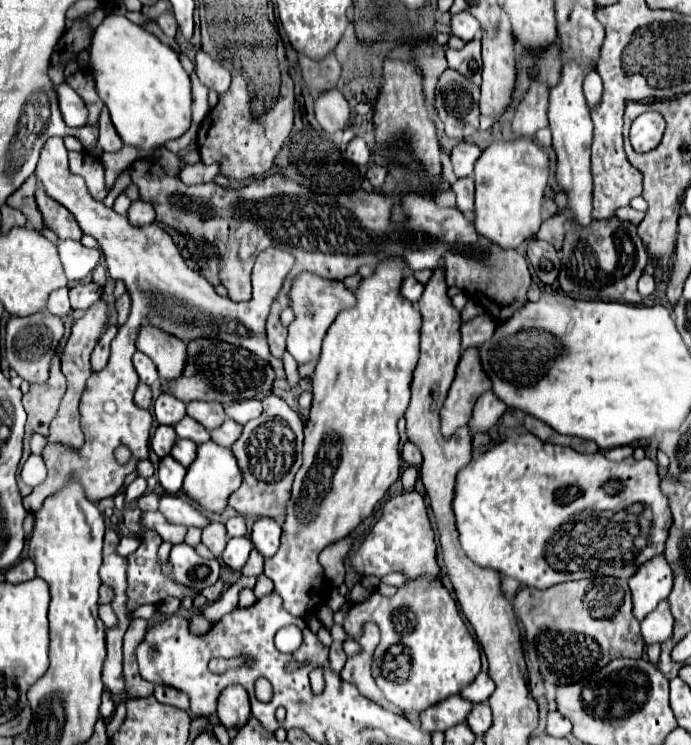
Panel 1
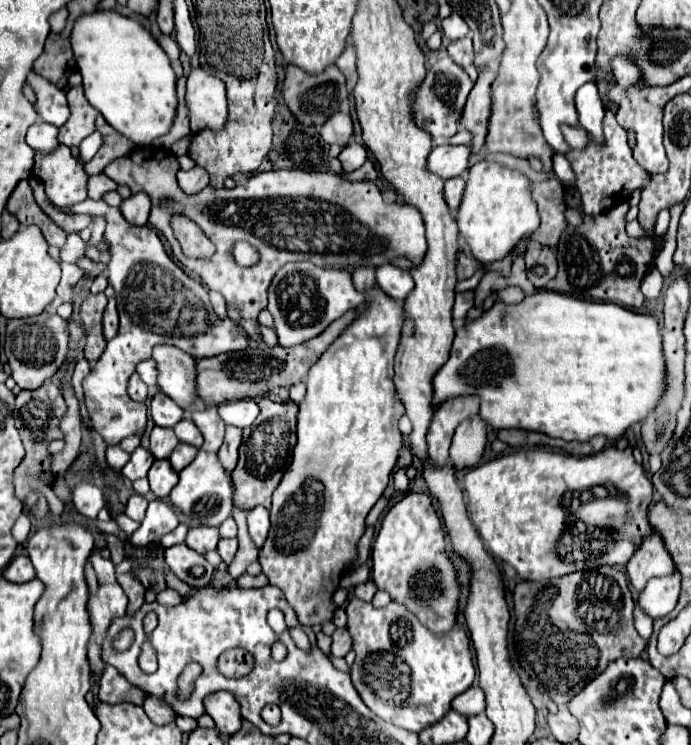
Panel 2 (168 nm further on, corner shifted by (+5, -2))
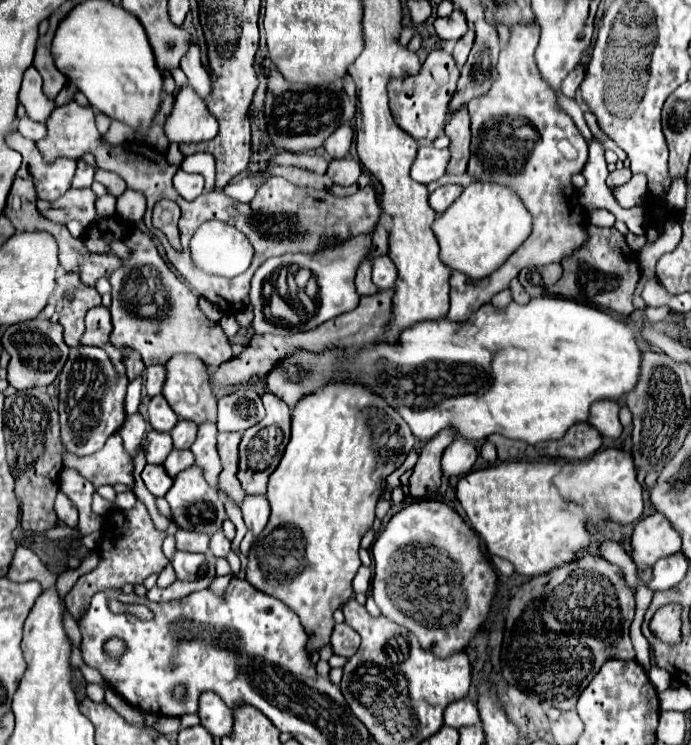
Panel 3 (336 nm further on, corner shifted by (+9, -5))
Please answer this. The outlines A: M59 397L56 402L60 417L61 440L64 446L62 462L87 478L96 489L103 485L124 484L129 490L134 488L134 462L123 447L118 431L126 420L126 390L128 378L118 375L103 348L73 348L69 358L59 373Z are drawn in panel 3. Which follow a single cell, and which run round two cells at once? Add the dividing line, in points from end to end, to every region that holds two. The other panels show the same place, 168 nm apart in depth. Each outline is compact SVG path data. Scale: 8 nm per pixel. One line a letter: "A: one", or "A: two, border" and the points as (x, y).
A: two, border (117, 433), (113, 433), (101, 447), (90, 454), (79, 456), (66, 449), (64, 450)

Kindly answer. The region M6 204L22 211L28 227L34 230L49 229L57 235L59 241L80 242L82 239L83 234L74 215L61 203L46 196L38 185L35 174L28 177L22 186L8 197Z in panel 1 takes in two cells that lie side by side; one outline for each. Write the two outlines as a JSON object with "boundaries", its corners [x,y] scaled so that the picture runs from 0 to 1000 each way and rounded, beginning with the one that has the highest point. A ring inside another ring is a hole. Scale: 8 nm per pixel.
{"boundaries":[[[[49,235],[41,238],[32,250],[20,256],[14,264],[12,264],[9,274],[20,281],[27,281],[32,287],[38,290],[41,305],[49,309],[59,309],[65,306],[62,302],[61,289],[56,286],[51,254],[54,254],[55,244]]],[[[59,250],[51,254],[52,271],[56,286],[61,289],[62,302],[67,307],[77,310],[85,323],[106,322],[116,325],[119,310],[107,289],[97,283],[88,272],[82,272],[74,264],[67,263]]]]}

